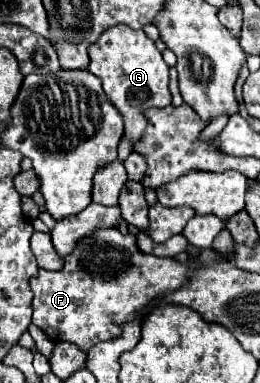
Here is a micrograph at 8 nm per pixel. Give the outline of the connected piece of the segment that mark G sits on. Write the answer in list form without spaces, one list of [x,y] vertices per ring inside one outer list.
[[[113,26],[105,30],[99,40],[89,46],[89,60],[89,72],[101,78],[107,98],[125,118],[125,134],[121,138],[117,156],[121,162],[125,162],[125,156],[129,156],[131,152],[131,144],[139,140],[141,132],[147,126],[143,112],[171,104],[171,94],[167,88],[169,66],[165,64],[161,52],[155,48],[153,40],[149,40],[143,30],[133,30],[129,26]]]

